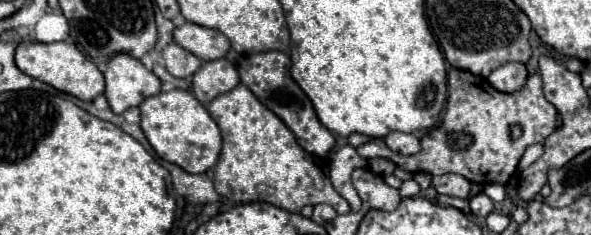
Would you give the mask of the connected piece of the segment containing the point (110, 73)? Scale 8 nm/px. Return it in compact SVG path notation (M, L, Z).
M128 54L112 56L110 62L108 62L108 70L104 72L104 78L106 78L106 92L104 92L104 96L108 98L110 108L116 114L122 114L128 108L140 106L144 102L144 98L156 96L160 92L160 78L152 70L148 70L140 60L128 56Z

